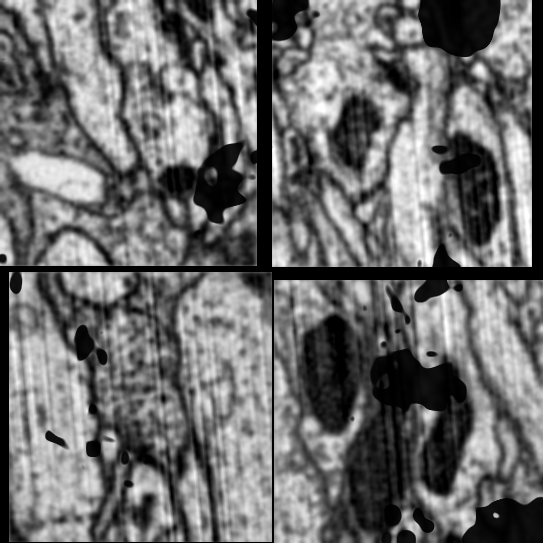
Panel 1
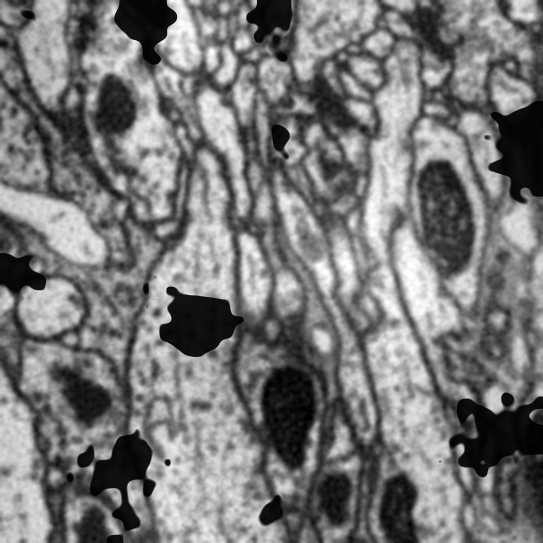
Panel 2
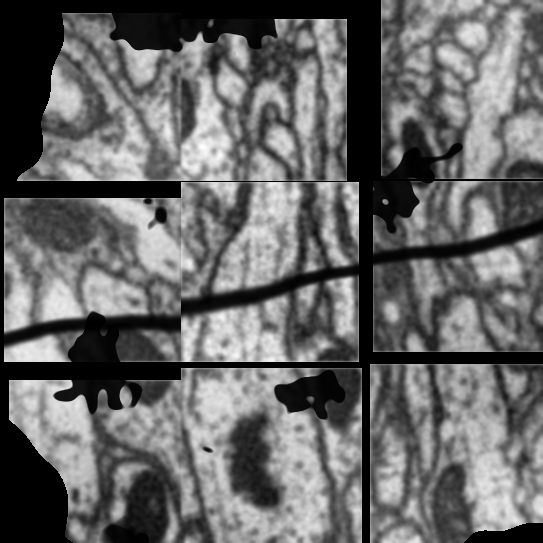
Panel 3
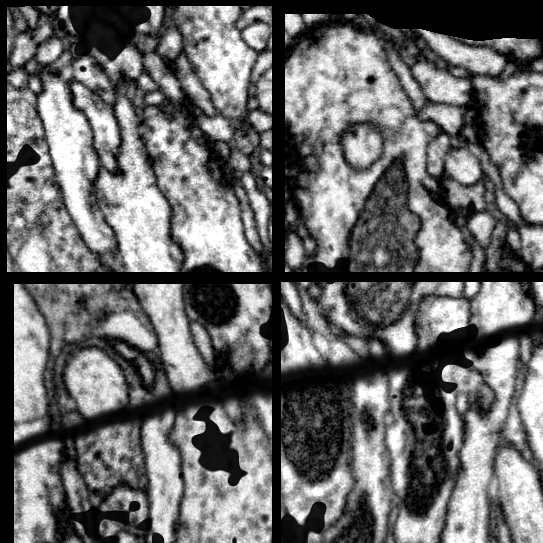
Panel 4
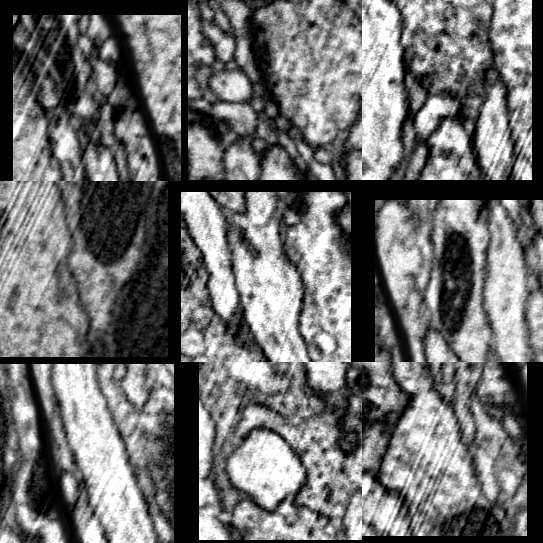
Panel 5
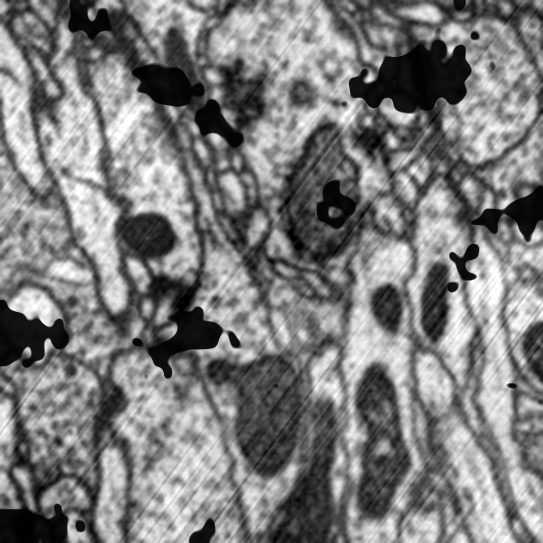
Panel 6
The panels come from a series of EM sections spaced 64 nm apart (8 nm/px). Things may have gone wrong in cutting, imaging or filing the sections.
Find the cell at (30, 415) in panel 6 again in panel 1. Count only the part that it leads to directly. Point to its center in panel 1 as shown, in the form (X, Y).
(135, 372)

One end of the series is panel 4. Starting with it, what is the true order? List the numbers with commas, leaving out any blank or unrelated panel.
4, 6, 5, 1, 2, 3

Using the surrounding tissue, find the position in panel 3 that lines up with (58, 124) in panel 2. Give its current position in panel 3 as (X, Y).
(150, 118)

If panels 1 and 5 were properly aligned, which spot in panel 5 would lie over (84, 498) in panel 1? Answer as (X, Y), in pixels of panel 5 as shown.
(382, 149)

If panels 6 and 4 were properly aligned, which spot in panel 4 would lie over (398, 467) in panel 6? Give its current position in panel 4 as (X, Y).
(443, 477)

